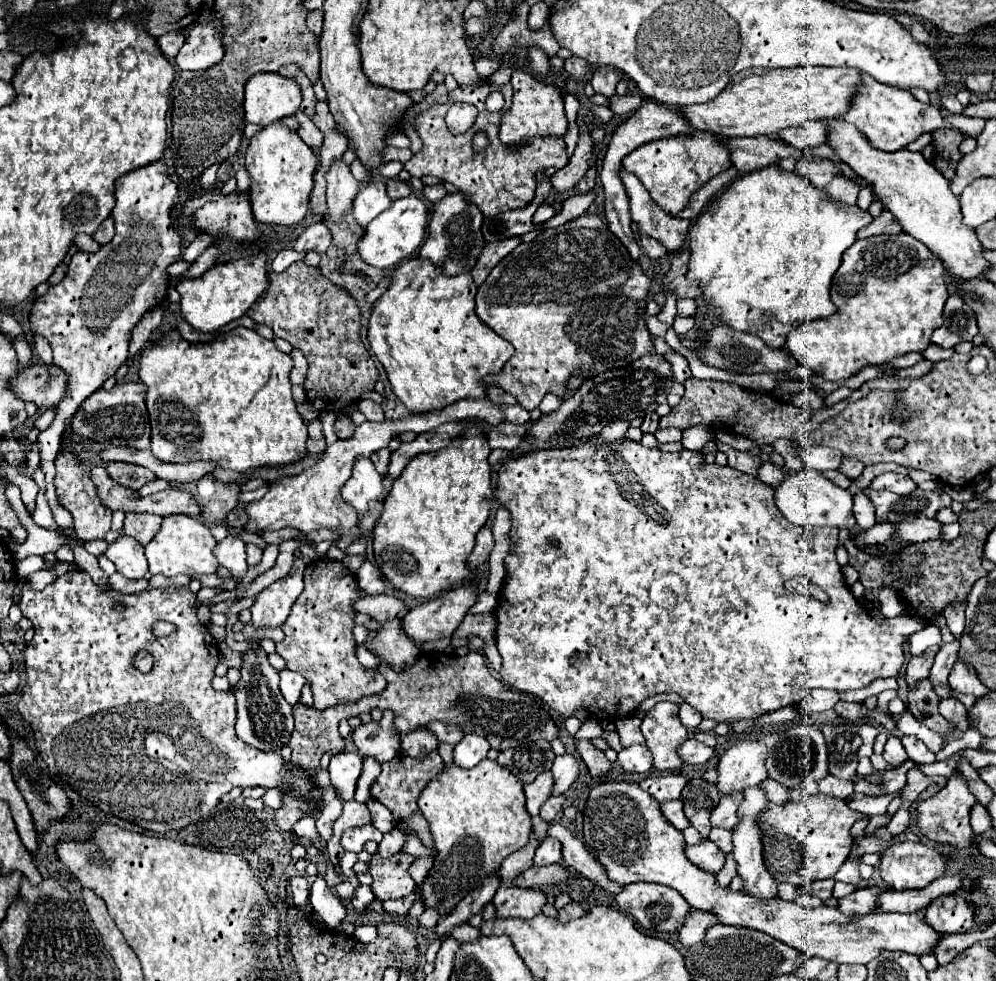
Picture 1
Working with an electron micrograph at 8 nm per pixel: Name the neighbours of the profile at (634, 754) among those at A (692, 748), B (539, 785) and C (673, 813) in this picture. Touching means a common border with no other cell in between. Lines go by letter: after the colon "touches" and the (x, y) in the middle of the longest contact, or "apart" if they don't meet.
A: apart
B: apart
C: apart

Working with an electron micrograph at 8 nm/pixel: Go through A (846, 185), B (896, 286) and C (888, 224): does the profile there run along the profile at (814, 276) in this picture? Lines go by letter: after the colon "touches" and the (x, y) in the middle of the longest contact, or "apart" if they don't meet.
A: touches (836, 199)
B: touches (829, 297)
C: touches (863, 228)

